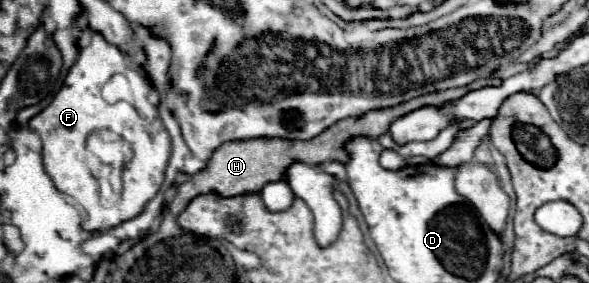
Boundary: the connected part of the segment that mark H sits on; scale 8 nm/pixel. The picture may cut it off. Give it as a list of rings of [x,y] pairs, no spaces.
[[[487,77],[487,79],[477,79],[465,87],[455,87],[455,89],[447,89],[447,91],[435,91],[435,93],[427,93],[427,95],[419,95],[411,101],[399,103],[395,107],[387,107],[387,109],[375,109],[375,111],[367,111],[361,117],[351,117],[351,119],[343,119],[335,125],[331,125],[327,131],[323,131],[321,135],[317,135],[315,139],[309,141],[289,141],[289,139],[279,139],[279,137],[259,137],[259,139],[247,139],[247,141],[231,141],[231,143],[223,143],[215,155],[209,159],[207,167],[203,171],[199,171],[197,175],[193,175],[187,183],[183,183],[177,189],[175,199],[171,201],[171,205],[167,207],[167,211],[171,215],[179,215],[193,197],[197,197],[199,193],[207,193],[207,191],[219,191],[219,195],[241,195],[247,191],[255,191],[259,193],[263,189],[263,185],[271,183],[271,181],[279,181],[283,179],[283,171],[293,163],[293,161],[301,161],[307,165],[319,165],[323,161],[335,161],[335,155],[343,153],[343,145],[345,141],[349,141],[351,137],[357,135],[367,135],[367,137],[381,137],[383,133],[389,131],[389,125],[415,111],[415,107],[423,107],[423,105],[445,105],[451,103],[455,99],[461,99],[467,91],[485,87],[485,85],[499,85],[501,79],[497,77]]]

